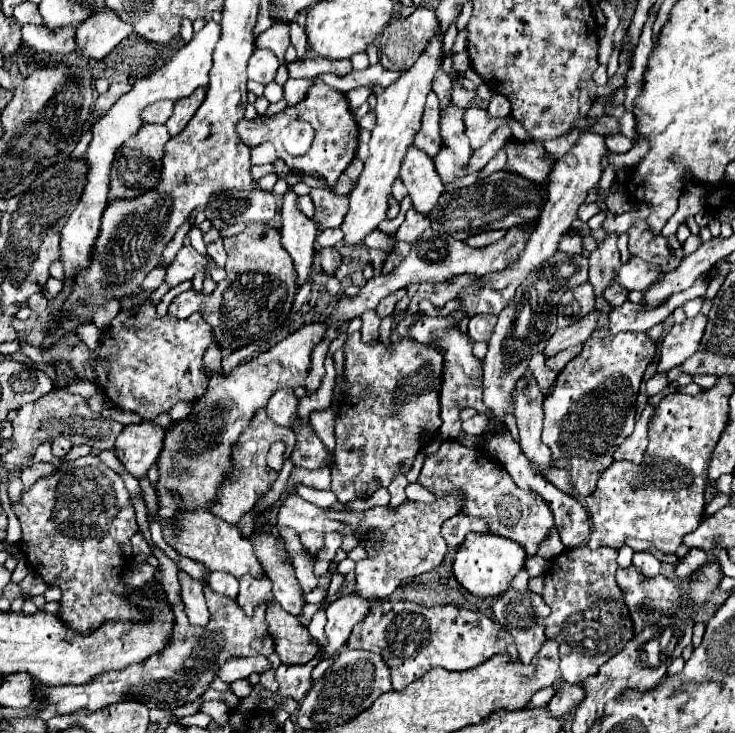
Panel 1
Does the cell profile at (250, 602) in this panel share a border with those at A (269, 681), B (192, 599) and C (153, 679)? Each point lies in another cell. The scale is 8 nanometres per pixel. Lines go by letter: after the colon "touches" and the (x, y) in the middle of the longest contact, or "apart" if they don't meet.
A: apart
B: apart
C: touches (255, 609)

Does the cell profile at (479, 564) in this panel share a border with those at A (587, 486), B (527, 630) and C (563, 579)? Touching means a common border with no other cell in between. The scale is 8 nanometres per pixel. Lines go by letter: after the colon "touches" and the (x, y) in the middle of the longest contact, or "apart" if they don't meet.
A: apart
B: touches (502, 592)
C: apart

